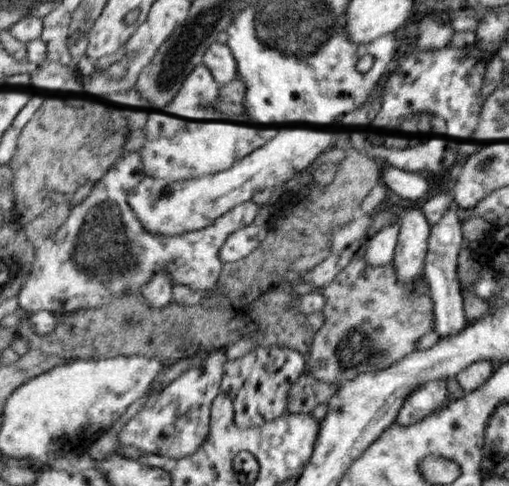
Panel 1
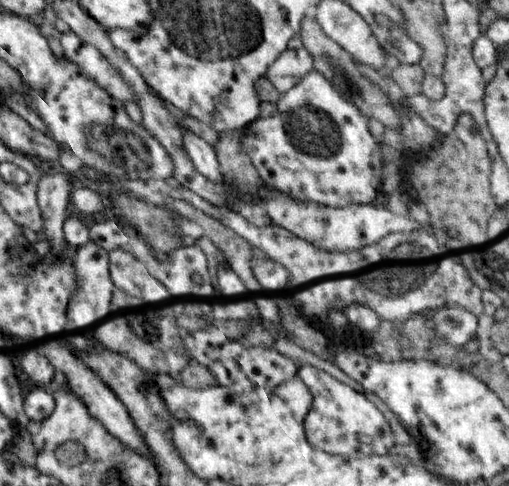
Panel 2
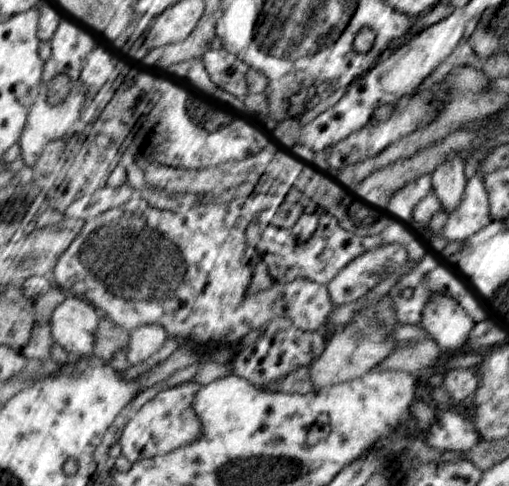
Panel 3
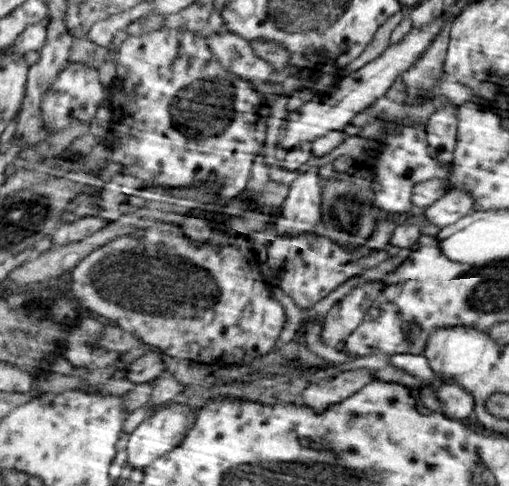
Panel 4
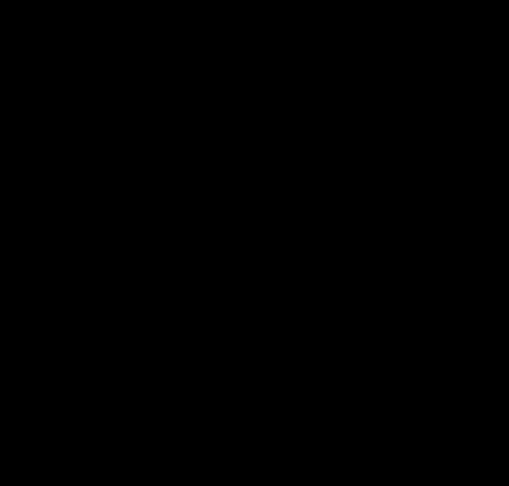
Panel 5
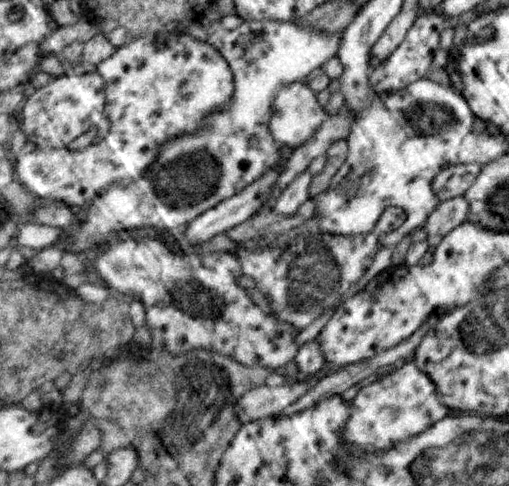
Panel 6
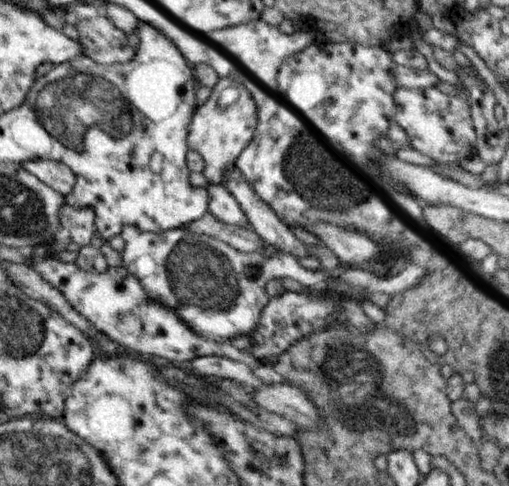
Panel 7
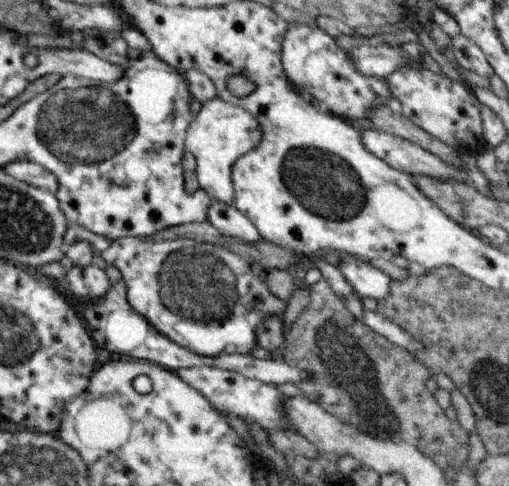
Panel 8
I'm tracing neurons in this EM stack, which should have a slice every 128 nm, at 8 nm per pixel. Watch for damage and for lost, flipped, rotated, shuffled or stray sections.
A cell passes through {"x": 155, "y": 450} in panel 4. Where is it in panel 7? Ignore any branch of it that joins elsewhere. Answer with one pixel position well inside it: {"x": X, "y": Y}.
{"x": 399, "y": 467}

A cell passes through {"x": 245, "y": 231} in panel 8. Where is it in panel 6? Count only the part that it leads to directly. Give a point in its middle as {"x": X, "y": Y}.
{"x": 297, "y": 192}

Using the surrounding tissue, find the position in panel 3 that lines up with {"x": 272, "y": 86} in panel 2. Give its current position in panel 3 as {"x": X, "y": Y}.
{"x": 235, "y": 88}

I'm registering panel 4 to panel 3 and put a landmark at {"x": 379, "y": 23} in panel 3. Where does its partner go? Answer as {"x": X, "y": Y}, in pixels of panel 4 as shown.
{"x": 373, "y": 15}

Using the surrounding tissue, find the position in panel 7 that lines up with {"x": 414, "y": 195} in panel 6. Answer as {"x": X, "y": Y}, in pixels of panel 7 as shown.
{"x": 100, "y": 195}

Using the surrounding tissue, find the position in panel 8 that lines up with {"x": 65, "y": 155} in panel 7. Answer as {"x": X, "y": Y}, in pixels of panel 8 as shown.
{"x": 58, "y": 163}

